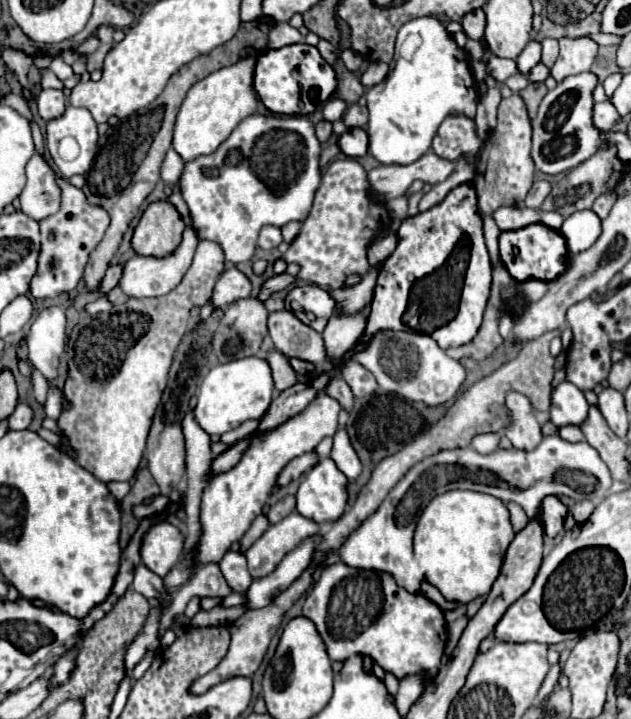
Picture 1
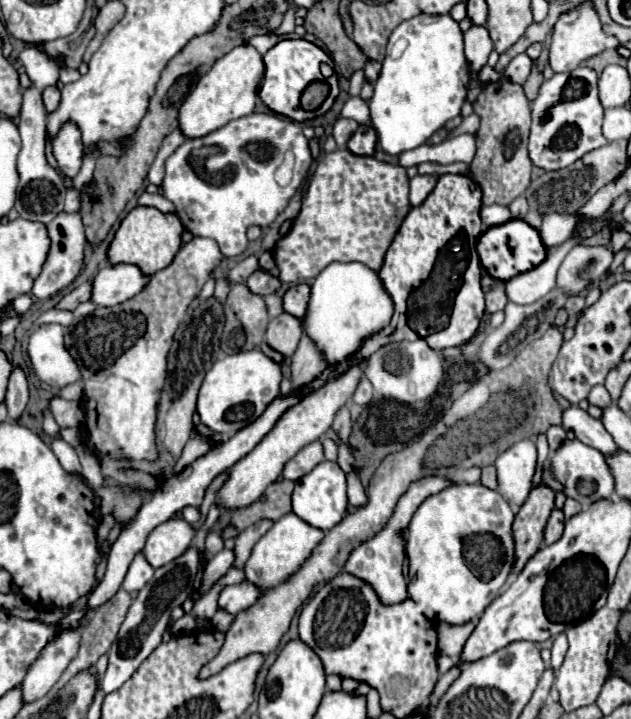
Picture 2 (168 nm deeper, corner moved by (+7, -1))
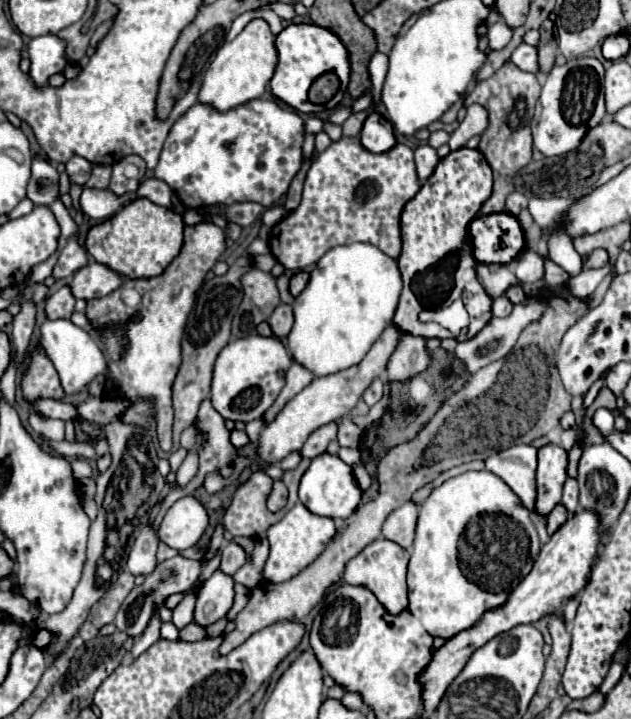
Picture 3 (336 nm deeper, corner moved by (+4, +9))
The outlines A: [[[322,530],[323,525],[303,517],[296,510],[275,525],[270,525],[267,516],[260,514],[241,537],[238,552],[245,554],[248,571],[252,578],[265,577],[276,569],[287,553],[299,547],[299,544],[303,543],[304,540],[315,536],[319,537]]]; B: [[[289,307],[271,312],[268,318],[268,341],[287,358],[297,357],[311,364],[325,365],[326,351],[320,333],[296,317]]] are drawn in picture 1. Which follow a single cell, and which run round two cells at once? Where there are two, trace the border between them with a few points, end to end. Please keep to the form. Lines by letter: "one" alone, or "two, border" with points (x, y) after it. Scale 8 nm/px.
A: two, border (270, 525), (250, 545), (245, 553)
B: one

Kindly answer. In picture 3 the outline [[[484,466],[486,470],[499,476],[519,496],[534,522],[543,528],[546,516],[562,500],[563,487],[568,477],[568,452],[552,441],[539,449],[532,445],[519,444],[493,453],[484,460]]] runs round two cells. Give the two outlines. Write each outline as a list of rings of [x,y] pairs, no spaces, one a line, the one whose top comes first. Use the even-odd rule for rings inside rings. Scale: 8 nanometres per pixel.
[[[550,441],[537,451],[536,511],[548,516],[555,505],[561,503],[562,491],[567,481],[568,452]]]
[[[527,444],[510,446],[485,459],[484,466],[519,496],[534,522],[543,528],[546,517],[536,511],[537,451],[536,447]]]

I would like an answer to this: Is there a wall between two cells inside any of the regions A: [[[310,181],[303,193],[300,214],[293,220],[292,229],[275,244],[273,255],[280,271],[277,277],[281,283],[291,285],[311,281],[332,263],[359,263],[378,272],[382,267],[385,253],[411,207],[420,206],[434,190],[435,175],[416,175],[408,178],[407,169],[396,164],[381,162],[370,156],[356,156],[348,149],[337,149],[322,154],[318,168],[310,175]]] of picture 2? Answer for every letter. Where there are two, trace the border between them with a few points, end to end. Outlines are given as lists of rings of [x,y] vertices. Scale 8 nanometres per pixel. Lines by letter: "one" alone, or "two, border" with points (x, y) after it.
A: two, border (409, 179), (408, 203), (411, 206)

